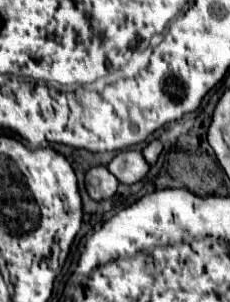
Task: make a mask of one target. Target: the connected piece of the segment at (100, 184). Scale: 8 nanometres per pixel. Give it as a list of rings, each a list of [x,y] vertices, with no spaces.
[[[93,167],[85,173],[85,189],[93,201],[109,199],[117,191],[117,179],[109,175],[107,167]]]

